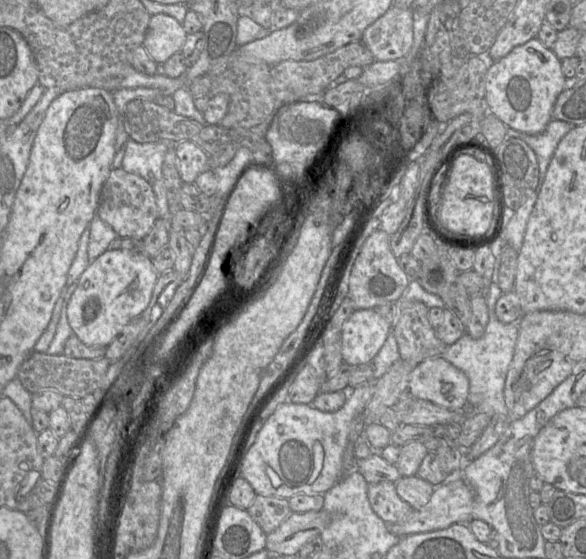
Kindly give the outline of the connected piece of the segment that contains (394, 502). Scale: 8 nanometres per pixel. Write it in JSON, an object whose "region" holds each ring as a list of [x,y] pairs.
{"region":[[[382,481],[368,484],[367,496],[372,510],[387,524],[407,518],[413,508],[396,492],[396,483]]]}

